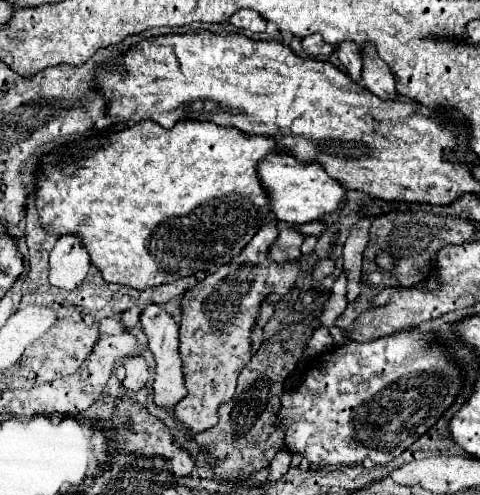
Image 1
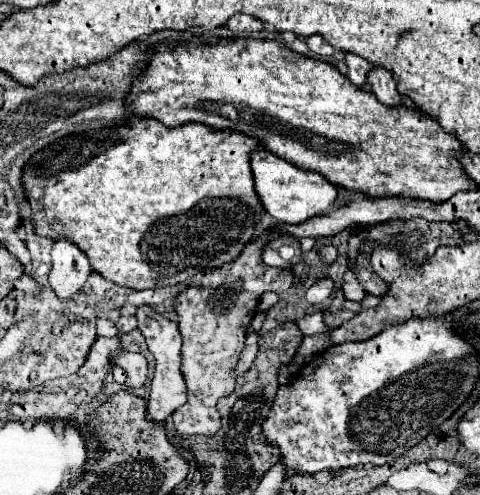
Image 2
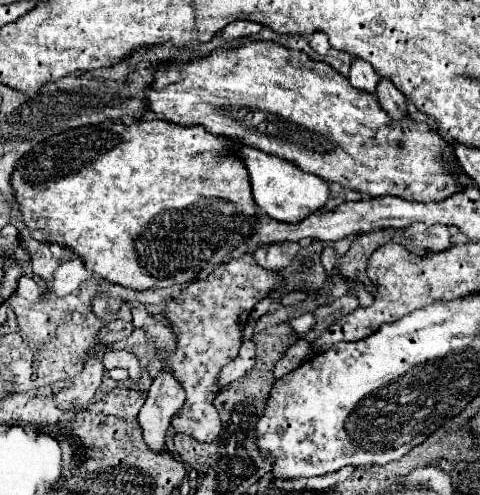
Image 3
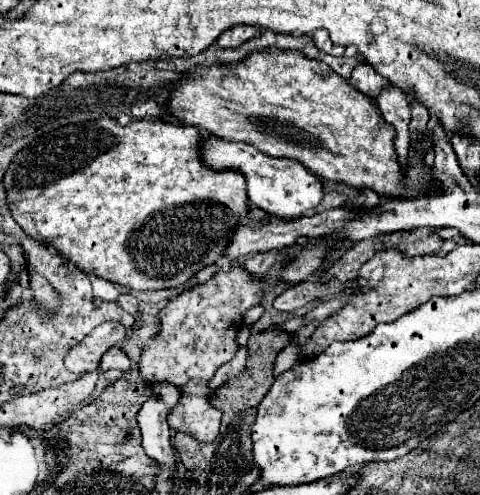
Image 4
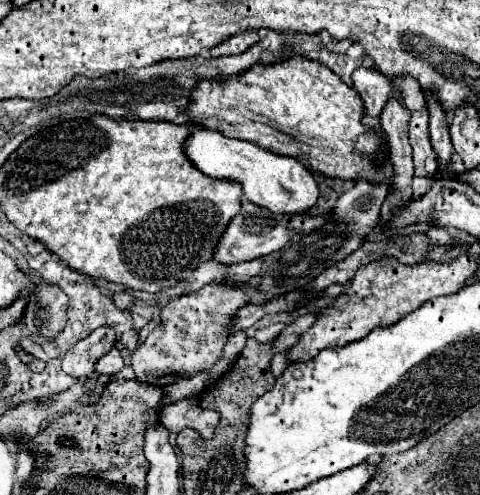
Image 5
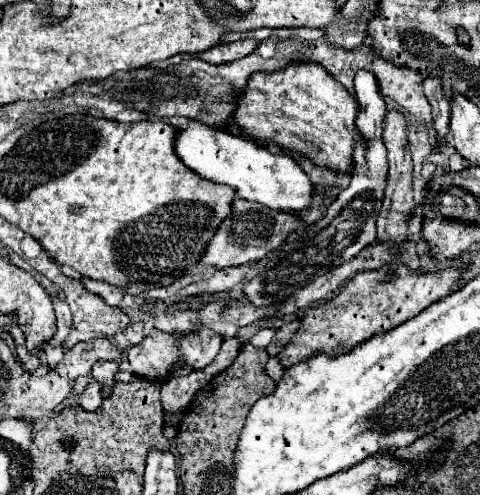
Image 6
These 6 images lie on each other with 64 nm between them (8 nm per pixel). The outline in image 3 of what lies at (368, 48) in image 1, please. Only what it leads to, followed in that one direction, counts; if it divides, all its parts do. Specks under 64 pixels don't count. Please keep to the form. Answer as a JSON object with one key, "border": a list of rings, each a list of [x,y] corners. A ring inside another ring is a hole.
{"border":[[[380,78],[380,84],[376,86],[376,98],[380,106],[390,114],[392,120],[400,120],[406,116],[406,98],[404,94],[386,78]]]}

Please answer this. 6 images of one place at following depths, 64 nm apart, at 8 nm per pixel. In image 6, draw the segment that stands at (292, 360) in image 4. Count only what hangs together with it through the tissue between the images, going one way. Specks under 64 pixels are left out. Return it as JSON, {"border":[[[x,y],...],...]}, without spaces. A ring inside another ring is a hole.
{"border":[[[274,356],[274,358],[270,358],[270,360],[268,360],[268,364],[266,364],[266,372],[268,372],[268,376],[270,376],[274,382],[278,382],[278,380],[282,378],[284,368],[282,368],[282,364],[280,364],[280,358],[278,358],[278,356]]]}

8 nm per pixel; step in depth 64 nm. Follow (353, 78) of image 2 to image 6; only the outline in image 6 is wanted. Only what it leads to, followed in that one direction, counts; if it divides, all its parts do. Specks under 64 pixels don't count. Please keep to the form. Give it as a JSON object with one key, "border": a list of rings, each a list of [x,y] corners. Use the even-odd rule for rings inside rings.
{"border":[[[358,70],[354,78],[354,90],[360,104],[360,114],[356,118],[356,126],[368,138],[368,144],[356,144],[352,158],[356,168],[352,172],[352,182],[346,190],[338,194],[338,198],[330,204],[326,216],[316,224],[310,224],[294,242],[284,244],[282,250],[274,260],[270,260],[246,286],[244,294],[248,300],[258,306],[280,304],[304,284],[310,284],[316,276],[326,274],[328,270],[340,266],[342,262],[354,258],[364,246],[376,240],[376,216],[382,206],[384,188],[386,188],[386,174],[388,174],[388,160],[386,160],[386,146],[382,142],[382,118],[386,114],[384,94],[380,92],[378,78],[368,70]]]}

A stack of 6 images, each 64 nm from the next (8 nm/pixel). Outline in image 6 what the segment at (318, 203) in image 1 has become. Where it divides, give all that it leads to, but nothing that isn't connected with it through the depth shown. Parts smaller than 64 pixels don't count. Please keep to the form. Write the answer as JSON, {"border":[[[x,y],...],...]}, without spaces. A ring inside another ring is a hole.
{"border":[[[198,120],[190,122],[188,128],[180,128],[180,134],[176,136],[176,154],[202,178],[228,184],[236,188],[240,198],[260,202],[278,212],[302,212],[314,198],[310,176],[288,154],[274,154],[248,138],[234,136]]]}

